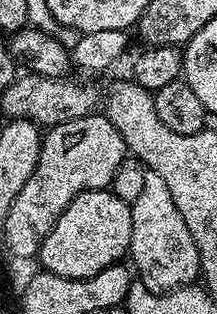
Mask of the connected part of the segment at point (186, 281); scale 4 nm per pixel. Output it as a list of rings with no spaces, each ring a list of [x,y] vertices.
[[[145,170],[144,177],[142,193],[130,203],[132,209],[130,260],[132,259],[133,263],[131,266],[139,282],[146,285],[149,293],[167,293],[178,287],[195,284],[200,275],[200,258],[194,245],[194,237],[190,237],[190,229],[186,229],[186,221],[182,221],[182,213],[178,213],[178,205],[174,205],[174,197],[170,197],[166,181],[162,181],[158,173],[149,170]]]

